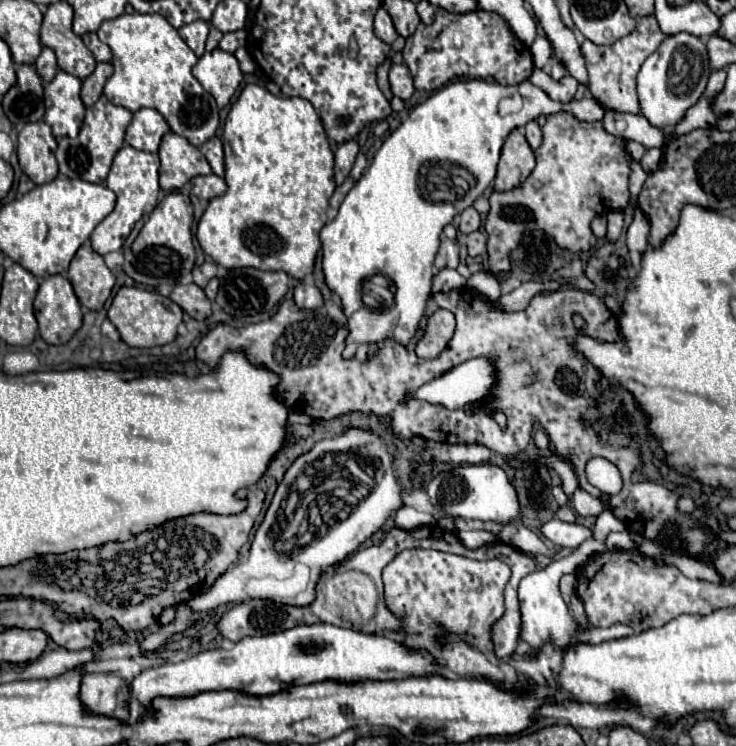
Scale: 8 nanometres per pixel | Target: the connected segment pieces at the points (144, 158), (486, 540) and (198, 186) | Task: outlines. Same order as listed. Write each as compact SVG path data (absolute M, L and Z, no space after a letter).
M125 144L117 152L105 184L117 194L117 206L91 234L93 250L101 256L105 256L109 252L115 252L115 250L121 250L125 238L135 228L135 224L143 216L151 214L155 210L155 206L159 204L159 190L161 190L159 188L159 156L135 150L135 148Z
M459 519L457 521L459 540L465 544L465 548L469 550L475 550L475 548L483 548L483 546L489 546L489 544L495 544L499 542L497 536L493 536L491 532L477 529L477 520L464 520Z
M209 174L209 176L197 176L191 180L191 190L197 198L201 200L213 200L217 196L223 196L227 190L227 182L223 178L219 178L217 174Z

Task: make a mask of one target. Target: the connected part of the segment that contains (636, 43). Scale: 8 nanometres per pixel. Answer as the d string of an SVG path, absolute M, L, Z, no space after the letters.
M653 16L641 18L637 22L637 28L631 34L619 38L611 46L597 46L597 44L585 40L581 44L581 52L585 56L587 70L589 70L591 96L607 110L637 114L639 112L639 98L637 98L637 90L635 90L635 78L639 74L641 64L657 50L661 40L665 40L665 34L657 28L657 20Z

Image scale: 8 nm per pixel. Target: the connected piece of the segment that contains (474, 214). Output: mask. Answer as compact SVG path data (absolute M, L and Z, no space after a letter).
M465 208L461 212L461 222L459 222L459 230L463 234L471 234L475 230L479 230L481 226L481 218L479 218L479 212L475 208Z

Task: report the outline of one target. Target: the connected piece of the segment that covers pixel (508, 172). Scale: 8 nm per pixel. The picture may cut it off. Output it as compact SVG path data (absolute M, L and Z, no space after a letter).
M513 130L501 150L497 178L493 182L495 192L509 192L519 188L535 168L535 154L527 144L521 130Z

